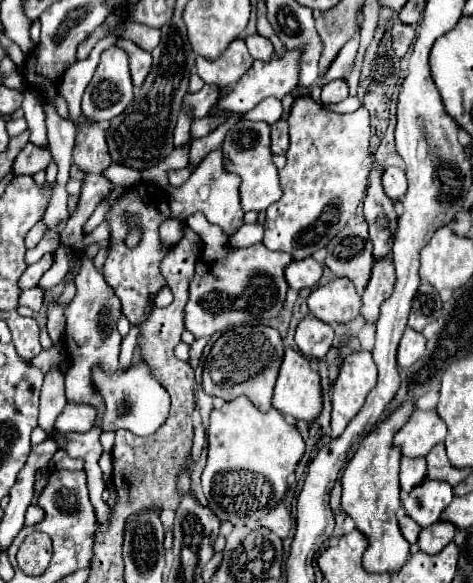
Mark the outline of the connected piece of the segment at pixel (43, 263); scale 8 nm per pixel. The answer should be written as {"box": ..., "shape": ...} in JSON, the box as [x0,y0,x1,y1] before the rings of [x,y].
{"box":[18,255,52,289],"shape":[[[44,255],[38,263],[34,263],[34,265],[30,265],[24,273],[22,273],[22,277],[20,277],[20,281],[18,281],[18,285],[20,285],[20,289],[28,289],[28,287],[34,287],[38,281],[40,281],[40,277],[42,277],[42,273],[48,269],[52,265],[52,257],[50,255]]]}

